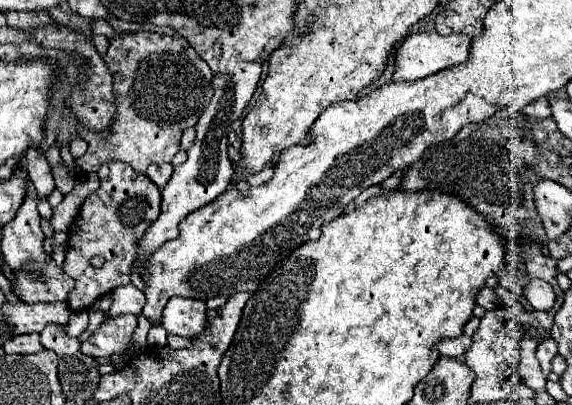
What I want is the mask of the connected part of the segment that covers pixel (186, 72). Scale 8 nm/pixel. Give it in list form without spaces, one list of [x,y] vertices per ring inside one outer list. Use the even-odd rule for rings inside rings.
[[[134,31],[122,33],[112,37],[110,47],[104,55],[112,75],[114,75],[114,95],[116,95],[116,119],[112,125],[112,133],[98,135],[86,127],[80,127],[80,137],[88,141],[88,151],[76,159],[76,165],[82,173],[96,173],[102,163],[106,161],[124,161],[132,165],[134,171],[146,173],[148,165],[152,163],[170,163],[174,155],[180,151],[180,137],[182,131],[194,127],[212,99],[212,69],[204,63],[190,43],[180,35],[162,35],[152,31]]]

